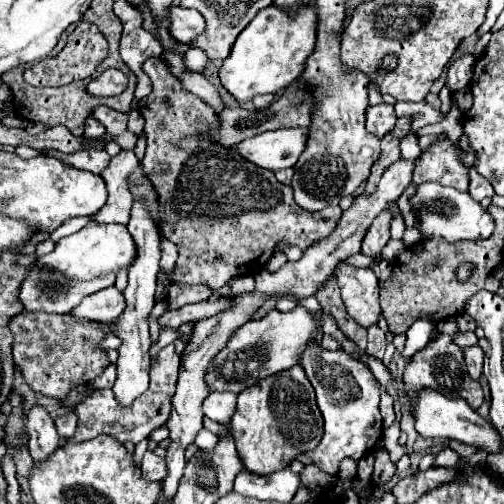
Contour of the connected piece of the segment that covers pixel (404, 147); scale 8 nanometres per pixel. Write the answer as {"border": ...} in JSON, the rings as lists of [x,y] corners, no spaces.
{"border":[[[409,132],[405,137],[400,141],[400,150],[402,158],[407,160],[415,160],[421,154],[421,149],[418,144],[418,138],[416,134]]]}

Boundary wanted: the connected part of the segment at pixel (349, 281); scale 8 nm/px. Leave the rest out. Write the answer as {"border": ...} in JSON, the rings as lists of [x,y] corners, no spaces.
{"border":[[[349,264],[337,266],[337,284],[349,316],[363,328],[379,322],[379,280],[371,268],[353,268]]]}

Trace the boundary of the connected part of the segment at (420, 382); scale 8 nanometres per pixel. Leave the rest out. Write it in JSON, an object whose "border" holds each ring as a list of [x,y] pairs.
{"border":[[[439,334],[435,336],[421,352],[417,352],[411,358],[411,364],[405,370],[403,376],[405,388],[409,388],[409,396],[411,402],[417,402],[417,392],[421,392],[421,388],[433,388],[437,392],[443,392],[443,396],[449,398],[461,398],[467,400],[467,404],[477,410],[483,404],[483,390],[481,384],[477,380],[471,380],[471,376],[465,372],[465,358],[459,346],[453,344],[449,334]]]}

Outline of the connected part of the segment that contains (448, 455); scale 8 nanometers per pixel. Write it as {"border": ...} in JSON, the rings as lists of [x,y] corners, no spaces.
{"border":[[[443,448],[443,450],[435,456],[433,466],[435,466],[435,468],[449,468],[449,466],[453,466],[453,464],[457,464],[457,462],[459,462],[459,456],[457,456],[451,448]]]}

